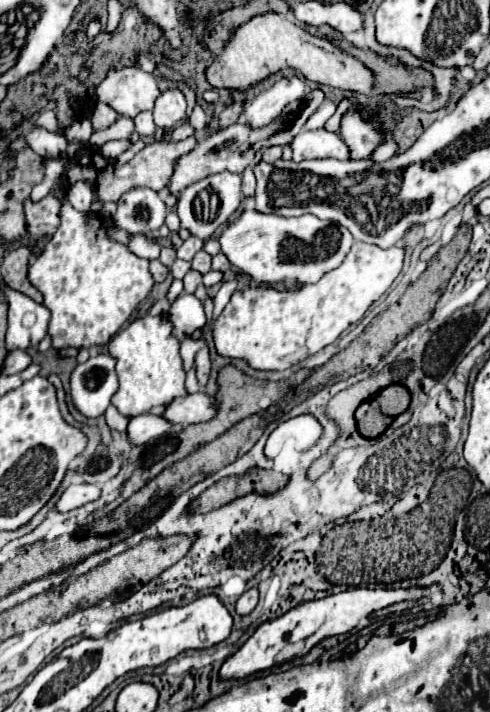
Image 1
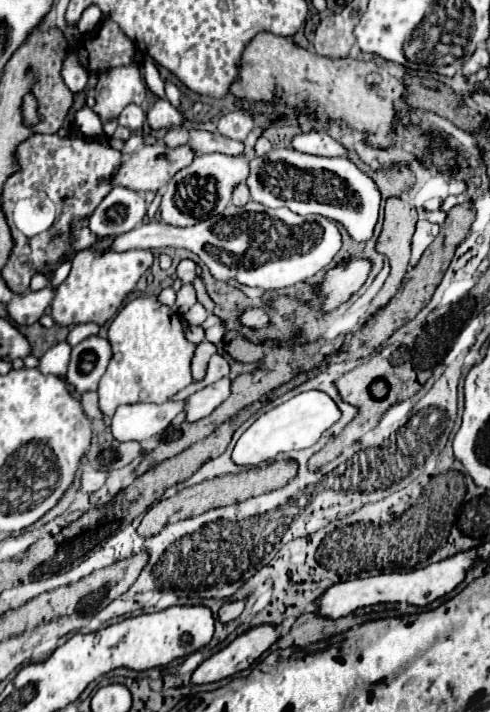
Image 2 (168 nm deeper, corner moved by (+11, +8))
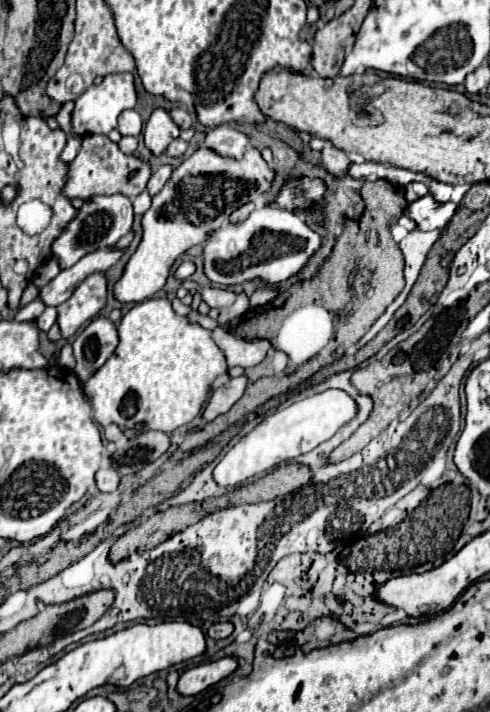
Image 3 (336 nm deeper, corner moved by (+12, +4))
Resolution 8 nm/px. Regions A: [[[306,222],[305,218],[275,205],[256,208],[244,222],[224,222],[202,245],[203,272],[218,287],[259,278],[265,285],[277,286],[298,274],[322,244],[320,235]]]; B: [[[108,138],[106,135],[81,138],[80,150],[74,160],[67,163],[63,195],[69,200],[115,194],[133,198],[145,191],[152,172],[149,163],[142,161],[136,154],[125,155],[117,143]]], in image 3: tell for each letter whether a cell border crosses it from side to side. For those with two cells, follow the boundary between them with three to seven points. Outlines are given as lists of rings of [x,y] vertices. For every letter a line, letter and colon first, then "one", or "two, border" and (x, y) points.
A: one
B: one

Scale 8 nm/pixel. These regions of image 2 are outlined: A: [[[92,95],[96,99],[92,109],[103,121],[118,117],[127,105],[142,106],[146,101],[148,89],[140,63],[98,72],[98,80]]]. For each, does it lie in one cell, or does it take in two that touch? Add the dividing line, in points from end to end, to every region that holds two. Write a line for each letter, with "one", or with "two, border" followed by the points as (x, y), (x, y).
A: one

